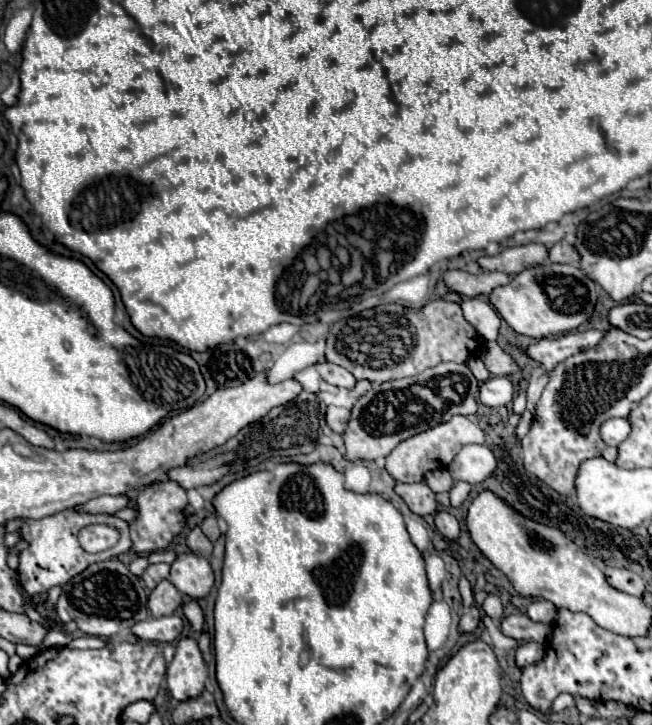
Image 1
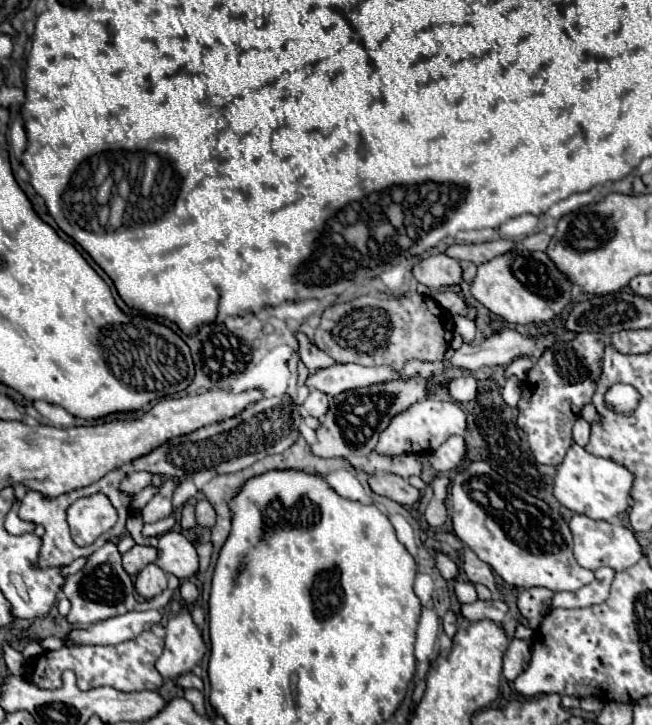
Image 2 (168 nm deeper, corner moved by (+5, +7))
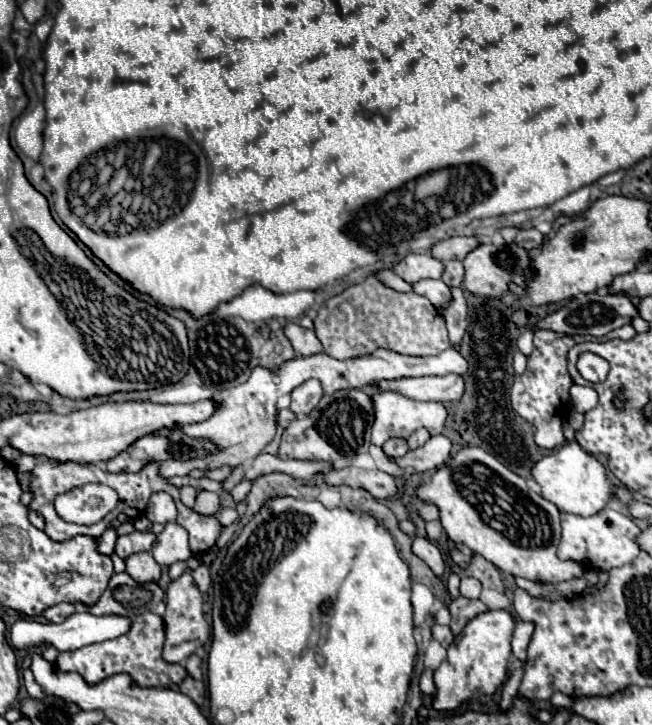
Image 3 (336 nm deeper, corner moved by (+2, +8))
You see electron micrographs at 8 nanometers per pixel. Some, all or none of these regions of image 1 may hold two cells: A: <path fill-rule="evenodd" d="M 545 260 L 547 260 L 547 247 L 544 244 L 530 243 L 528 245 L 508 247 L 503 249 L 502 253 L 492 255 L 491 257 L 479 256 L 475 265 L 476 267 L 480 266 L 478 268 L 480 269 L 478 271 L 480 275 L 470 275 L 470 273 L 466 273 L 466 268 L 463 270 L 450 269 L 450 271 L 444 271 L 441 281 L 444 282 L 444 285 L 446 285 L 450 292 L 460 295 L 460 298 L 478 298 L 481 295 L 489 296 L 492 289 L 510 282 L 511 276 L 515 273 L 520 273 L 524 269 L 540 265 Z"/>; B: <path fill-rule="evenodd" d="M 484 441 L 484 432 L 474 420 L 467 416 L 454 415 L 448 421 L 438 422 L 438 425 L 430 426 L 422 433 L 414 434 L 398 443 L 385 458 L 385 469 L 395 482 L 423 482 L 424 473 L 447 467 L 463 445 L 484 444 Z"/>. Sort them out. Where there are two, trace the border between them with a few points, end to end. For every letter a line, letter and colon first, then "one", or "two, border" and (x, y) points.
A: two, border (480, 271), (500, 271), (506, 272), (510, 276)
B: one

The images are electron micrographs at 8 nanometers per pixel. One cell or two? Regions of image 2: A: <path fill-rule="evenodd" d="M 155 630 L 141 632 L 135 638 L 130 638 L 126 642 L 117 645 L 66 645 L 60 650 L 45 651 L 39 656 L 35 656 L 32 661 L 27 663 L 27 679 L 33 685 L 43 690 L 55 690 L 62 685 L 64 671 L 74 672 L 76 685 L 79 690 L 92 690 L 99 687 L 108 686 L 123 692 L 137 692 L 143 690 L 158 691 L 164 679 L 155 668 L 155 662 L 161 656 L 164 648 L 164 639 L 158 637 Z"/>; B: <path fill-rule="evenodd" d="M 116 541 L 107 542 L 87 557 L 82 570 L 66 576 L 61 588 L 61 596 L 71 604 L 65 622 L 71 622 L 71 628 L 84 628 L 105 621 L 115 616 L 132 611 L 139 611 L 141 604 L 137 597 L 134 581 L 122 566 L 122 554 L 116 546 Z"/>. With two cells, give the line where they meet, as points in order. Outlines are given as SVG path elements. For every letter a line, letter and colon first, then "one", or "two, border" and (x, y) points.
A: one
B: one

